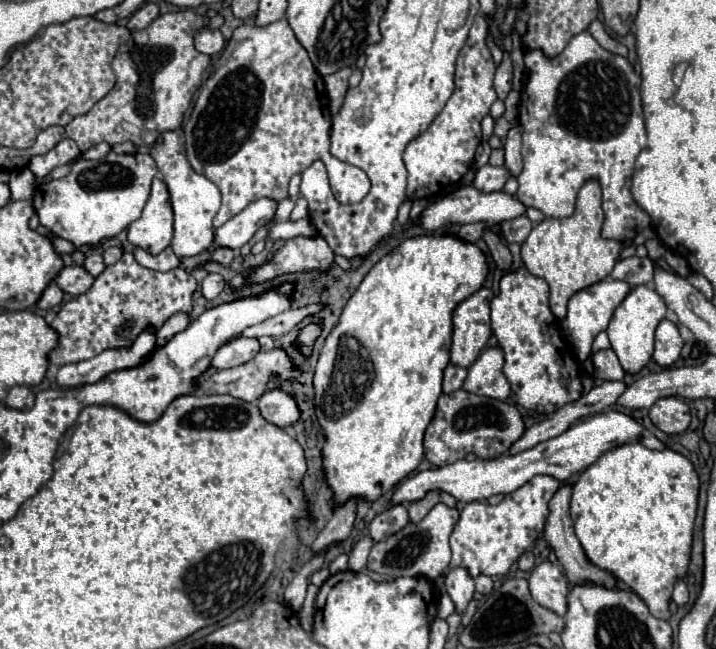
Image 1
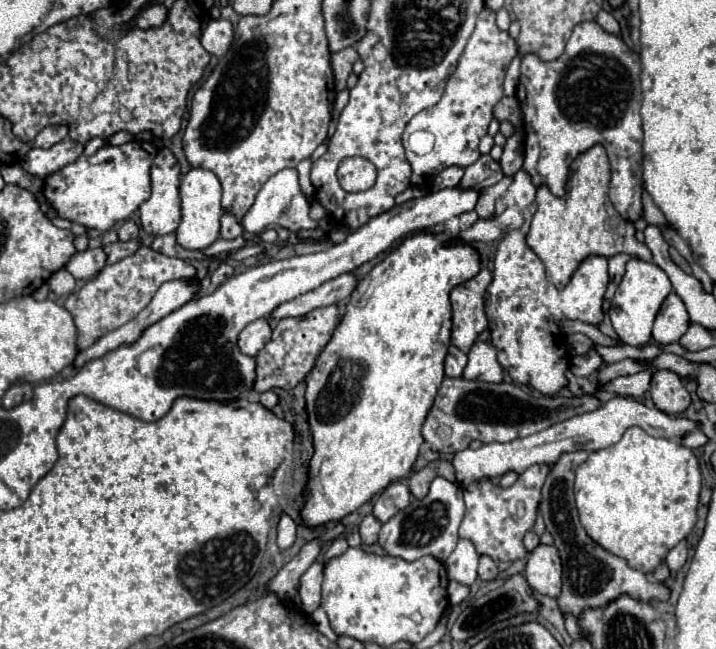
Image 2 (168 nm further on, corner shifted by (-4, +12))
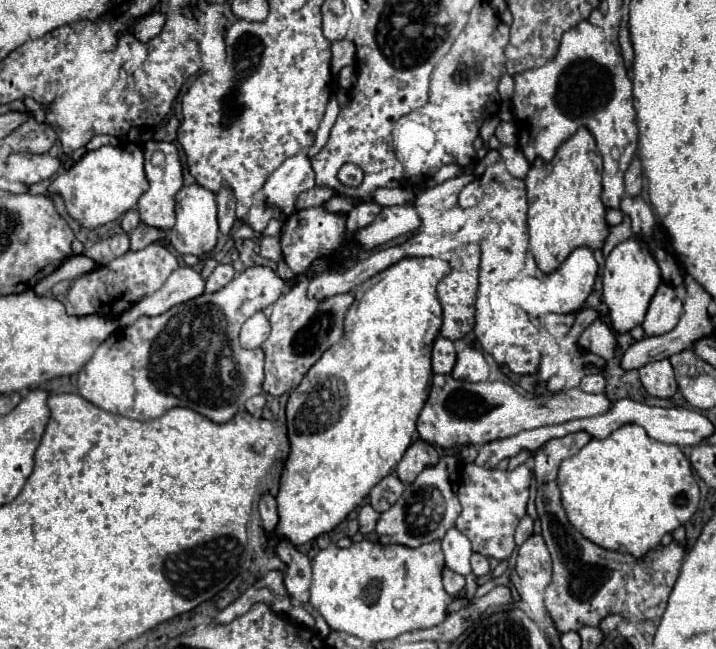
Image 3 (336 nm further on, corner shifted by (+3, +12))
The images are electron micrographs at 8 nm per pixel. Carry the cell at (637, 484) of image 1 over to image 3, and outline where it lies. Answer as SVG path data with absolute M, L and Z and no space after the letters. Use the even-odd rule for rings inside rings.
M638 424L620 426L616 432L602 440L592 438L578 454L560 462L556 482L562 492L562 506L566 510L568 522L584 538L602 548L632 556L644 556L644 552L660 544L664 534L674 532L678 526L686 524L696 512L700 500L700 488L682 450L674 444L652 440Z

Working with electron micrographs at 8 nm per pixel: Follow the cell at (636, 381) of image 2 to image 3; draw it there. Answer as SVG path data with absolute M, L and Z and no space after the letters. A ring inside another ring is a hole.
M588 374L580 380L580 390L584 392L590 392L590 394L600 394L604 390L604 380L602 380L602 374Z

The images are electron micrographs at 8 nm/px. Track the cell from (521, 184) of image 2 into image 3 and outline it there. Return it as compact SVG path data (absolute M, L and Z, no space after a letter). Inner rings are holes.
M492 136L490 138L490 148L496 148L502 154L504 166L512 176L516 176L516 178L524 178L526 176L526 172L530 168L530 162L526 160L526 156L522 154L522 150L518 146L502 146L498 142L498 138Z

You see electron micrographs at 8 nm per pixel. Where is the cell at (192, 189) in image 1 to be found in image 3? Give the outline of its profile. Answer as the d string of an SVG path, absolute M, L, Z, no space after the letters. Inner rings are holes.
M194 184L182 188L176 196L176 224L170 230L170 242L180 254L194 254L204 258L210 254L218 242L218 220L216 220L216 194Z

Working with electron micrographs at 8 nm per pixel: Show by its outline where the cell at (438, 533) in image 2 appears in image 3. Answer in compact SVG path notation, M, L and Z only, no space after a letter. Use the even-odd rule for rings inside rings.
M442 456L436 466L424 468L412 484L406 484L404 494L396 504L392 504L390 510L380 516L376 524L376 534L382 544L404 544L410 548L418 548L442 538L446 530L454 526L460 514L460 502L450 480L450 474L454 470L452 466L456 466L456 456Z

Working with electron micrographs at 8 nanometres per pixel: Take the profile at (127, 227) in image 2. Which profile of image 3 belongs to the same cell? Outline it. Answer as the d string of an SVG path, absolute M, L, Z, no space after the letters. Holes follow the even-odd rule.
M134 208L134 210L128 210L128 212L122 216L122 228L124 228L124 232L130 234L138 224L140 224L140 214L138 214L136 208Z

